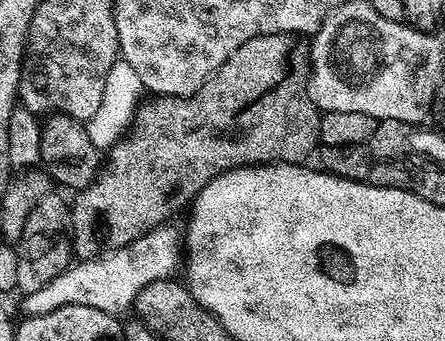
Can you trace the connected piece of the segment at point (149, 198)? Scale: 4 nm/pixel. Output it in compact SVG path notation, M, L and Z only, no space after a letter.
M266 34L265 36L257 36L253 40L245 40L245 44L241 44L241 48L237 48L237 52L233 52L233 56L229 56L229 60L225 60L225 64L221 64L221 68L217 68L217 72L213 72L213 76L209 76L205 80L205 84L196 94L190 94L188 98L159 96L151 100L155 102L144 101L136 111L135 121L132 123L126 137L111 147L109 151L111 159L106 159L105 165L100 169L98 177L95 178L95 183L74 195L75 206L73 202L69 210L69 233L74 257L79 260L97 258L104 251L110 252L128 246L133 240L137 240L143 234L148 234L155 227L162 226L168 220L171 220L171 217L183 205L186 207L194 199L201 188L205 188L205 184L209 184L209 180L213 180L219 174L224 174L225 171L231 170L234 166L262 166L281 162L306 163L308 161L307 157L310 154L312 157L316 153L321 142L319 139L319 119L321 114L307 98L308 73L309 46L302 37L293 34Z

